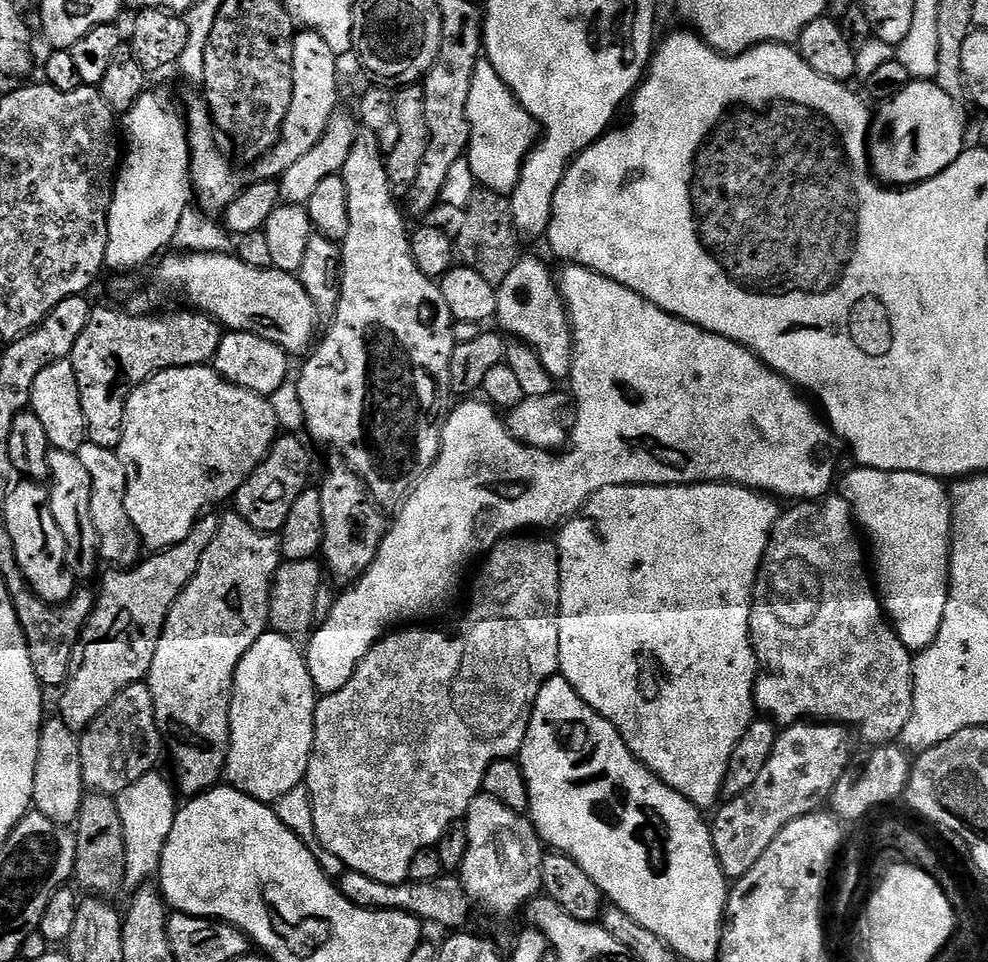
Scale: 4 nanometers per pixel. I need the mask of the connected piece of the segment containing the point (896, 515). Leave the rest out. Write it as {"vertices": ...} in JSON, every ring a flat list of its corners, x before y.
{"vertices":[[863,466,853,469,844,476,842,495,870,545,870,560,876,563,874,583,884,606,884,615,909,652,922,652,930,647,934,638,938,638,942,614,946,614,948,561,952,558,952,497,949,489,943,488,937,477,917,472,883,472]]}

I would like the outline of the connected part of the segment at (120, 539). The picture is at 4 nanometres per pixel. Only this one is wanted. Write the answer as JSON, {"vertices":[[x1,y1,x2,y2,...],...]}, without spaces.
{"vertices":[[91,442,82,445,78,455,82,466,90,470,92,482,90,514,94,514,94,530,98,530,101,561,109,560,112,563,109,565,112,566,135,565,141,559,142,545,138,530,134,530,134,522,130,522,130,514,126,514,128,475,119,455,113,449,103,448]]}

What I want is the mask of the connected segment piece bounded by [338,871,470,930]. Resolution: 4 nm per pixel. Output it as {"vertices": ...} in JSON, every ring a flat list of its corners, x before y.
{"vertices":[[345,871,344,875,339,877,338,887,345,898,354,902,354,906,375,908,381,912,405,912,429,925,441,924,448,928,447,930,460,930,467,925,464,923,468,920,470,901,464,892,464,885,452,874,442,875,430,882,408,880,403,884,387,884,374,878,366,878,366,874]]}

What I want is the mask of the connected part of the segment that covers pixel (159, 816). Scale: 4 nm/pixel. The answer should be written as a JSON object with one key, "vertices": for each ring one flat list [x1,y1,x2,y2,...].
{"vertices":[[156,770,146,773,144,777,127,786,123,793,115,797,126,838,124,883,132,890,147,885,151,881,148,879,151,876,153,879,159,873,162,850,166,846,166,838,170,838,170,826,174,826,174,818,178,811,178,796,169,777,167,780,158,773,159,771]]}

